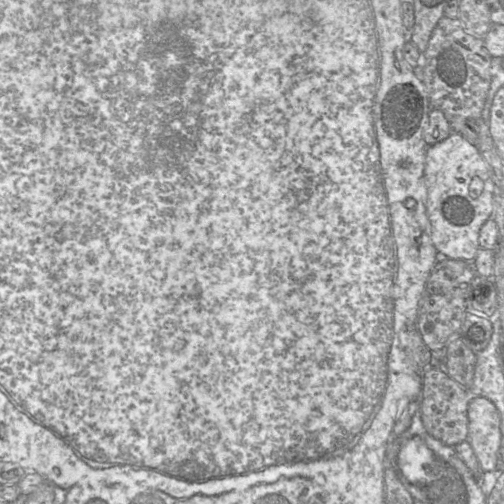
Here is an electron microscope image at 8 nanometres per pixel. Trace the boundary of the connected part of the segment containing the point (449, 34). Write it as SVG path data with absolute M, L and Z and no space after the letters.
M444 15L434 28L426 50L421 53L416 69L432 108L441 110L449 123L456 117L480 119L491 83L491 59L483 38L467 31L458 18Z

